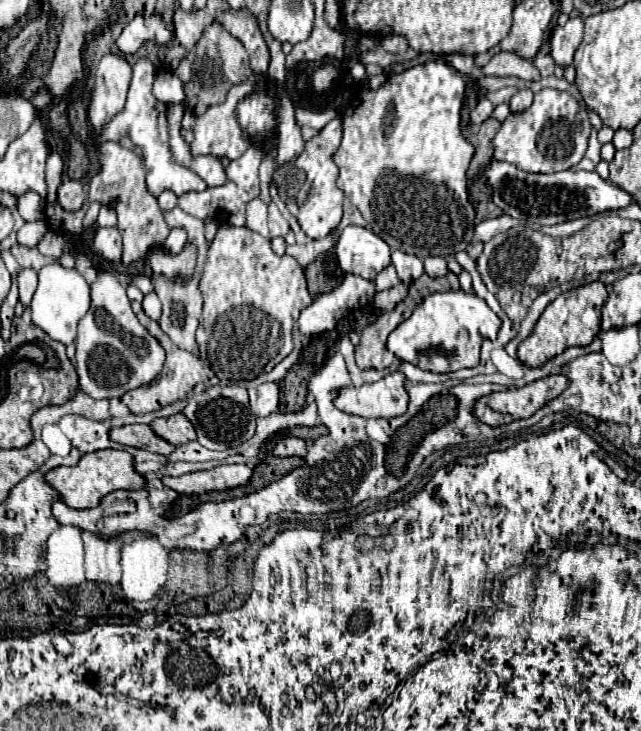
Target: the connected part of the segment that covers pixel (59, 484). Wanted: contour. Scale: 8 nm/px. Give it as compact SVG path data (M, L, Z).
M97 450L83 454L77 466L59 466L45 474L47 482L61 494L61 500L71 508L97 508L101 498L115 490L141 490L145 478L133 468L133 454L127 450Z

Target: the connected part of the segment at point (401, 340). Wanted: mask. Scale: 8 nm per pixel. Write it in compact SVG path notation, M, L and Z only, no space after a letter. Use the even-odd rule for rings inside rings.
M435 292L427 296L415 312L391 332L387 338L387 350L399 360L411 362L421 370L445 374L461 368L473 368L479 364L479 348L485 338L495 340L501 328L499 316L475 294L459 292Z

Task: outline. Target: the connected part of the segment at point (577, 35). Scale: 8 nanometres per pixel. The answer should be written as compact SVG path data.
M569 18L565 26L557 26L551 36L551 56L555 64L567 68L573 62L573 52L581 44L583 38L583 20Z

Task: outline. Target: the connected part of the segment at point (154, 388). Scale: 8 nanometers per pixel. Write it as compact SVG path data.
M141 312L137 318L139 318L139 322L161 342L161 346L163 346L165 352L167 352L165 366L163 366L161 374L159 374L153 382L149 382L147 386L139 386L139 388L135 388L135 390L129 390L127 394L121 396L121 402L123 402L133 414L147 414L147 412L161 410L161 408L165 408L167 404L173 404L173 402L177 402L177 400L183 400L183 398L195 388L195 384L199 384L203 364L201 364L201 360L199 360L197 356L193 356L193 354L189 354L189 352L185 352L185 350L179 350L175 344L171 344L169 336L167 336L167 334L159 328L159 324L157 324L155 320L151 320L145 312Z

